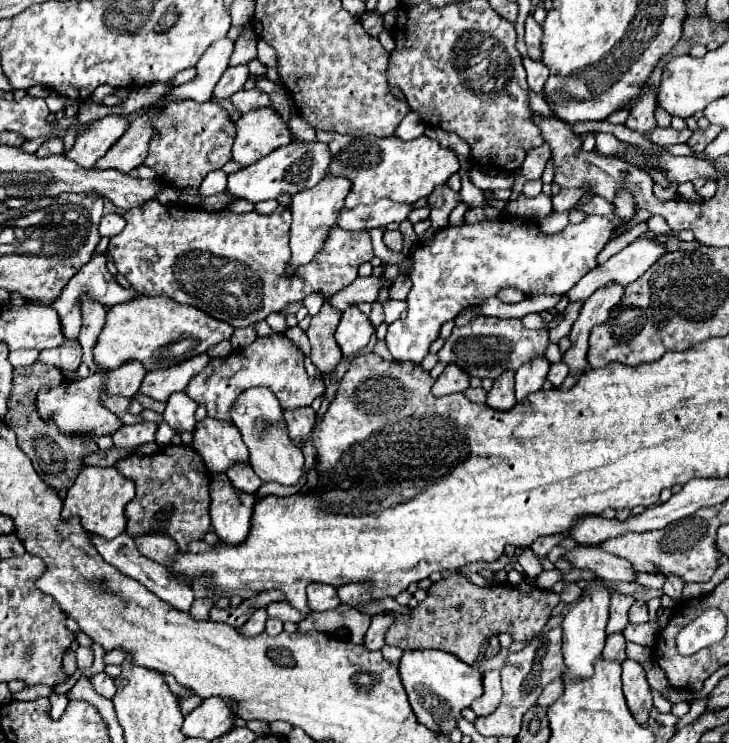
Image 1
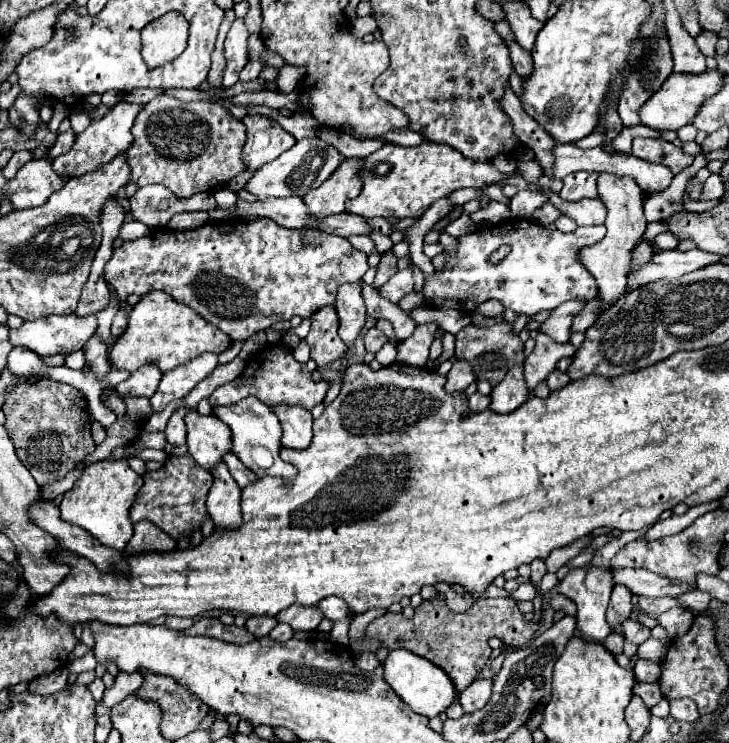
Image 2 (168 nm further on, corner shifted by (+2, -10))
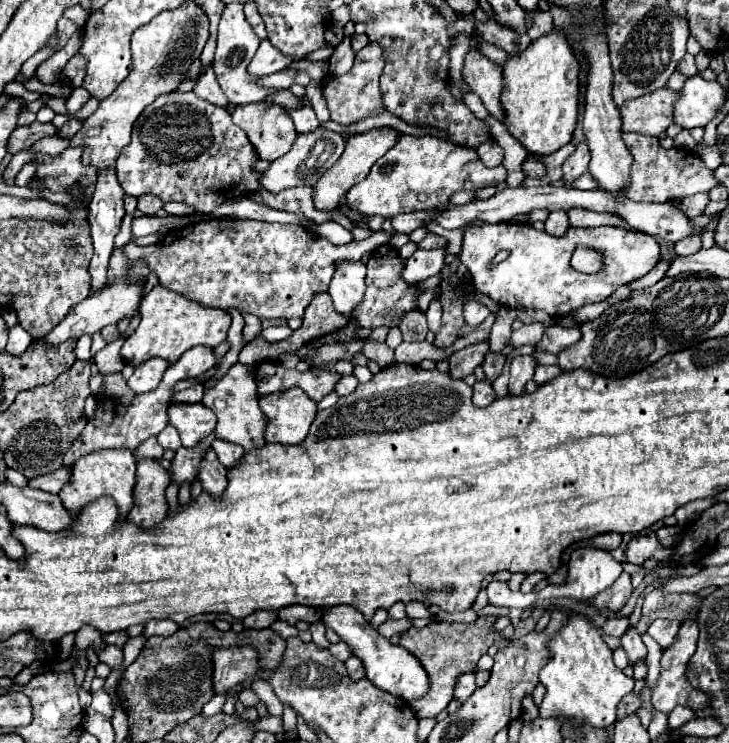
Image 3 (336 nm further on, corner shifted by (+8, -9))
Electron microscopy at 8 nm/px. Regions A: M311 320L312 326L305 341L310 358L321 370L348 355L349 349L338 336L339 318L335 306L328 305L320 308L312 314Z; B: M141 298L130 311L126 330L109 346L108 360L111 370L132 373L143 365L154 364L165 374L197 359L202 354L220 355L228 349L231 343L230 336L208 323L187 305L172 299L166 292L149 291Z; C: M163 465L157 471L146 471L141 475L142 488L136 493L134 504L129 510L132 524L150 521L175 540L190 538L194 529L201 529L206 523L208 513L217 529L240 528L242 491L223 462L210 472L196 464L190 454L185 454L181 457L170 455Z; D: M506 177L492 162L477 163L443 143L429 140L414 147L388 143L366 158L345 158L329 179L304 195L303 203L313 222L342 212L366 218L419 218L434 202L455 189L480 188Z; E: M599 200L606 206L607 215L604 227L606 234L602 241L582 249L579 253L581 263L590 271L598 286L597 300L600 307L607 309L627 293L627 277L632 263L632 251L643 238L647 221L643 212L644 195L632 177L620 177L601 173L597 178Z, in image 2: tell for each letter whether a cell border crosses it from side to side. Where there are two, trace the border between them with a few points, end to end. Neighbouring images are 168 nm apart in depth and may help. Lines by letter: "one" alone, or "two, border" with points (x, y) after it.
A: one
B: one
C: two, border (212, 472), (213, 482), (207, 492), (204, 503), (207, 513)
D: two, border (361, 158), (358, 169), (361, 187), (358, 194), (344, 204), (345, 211)
E: one

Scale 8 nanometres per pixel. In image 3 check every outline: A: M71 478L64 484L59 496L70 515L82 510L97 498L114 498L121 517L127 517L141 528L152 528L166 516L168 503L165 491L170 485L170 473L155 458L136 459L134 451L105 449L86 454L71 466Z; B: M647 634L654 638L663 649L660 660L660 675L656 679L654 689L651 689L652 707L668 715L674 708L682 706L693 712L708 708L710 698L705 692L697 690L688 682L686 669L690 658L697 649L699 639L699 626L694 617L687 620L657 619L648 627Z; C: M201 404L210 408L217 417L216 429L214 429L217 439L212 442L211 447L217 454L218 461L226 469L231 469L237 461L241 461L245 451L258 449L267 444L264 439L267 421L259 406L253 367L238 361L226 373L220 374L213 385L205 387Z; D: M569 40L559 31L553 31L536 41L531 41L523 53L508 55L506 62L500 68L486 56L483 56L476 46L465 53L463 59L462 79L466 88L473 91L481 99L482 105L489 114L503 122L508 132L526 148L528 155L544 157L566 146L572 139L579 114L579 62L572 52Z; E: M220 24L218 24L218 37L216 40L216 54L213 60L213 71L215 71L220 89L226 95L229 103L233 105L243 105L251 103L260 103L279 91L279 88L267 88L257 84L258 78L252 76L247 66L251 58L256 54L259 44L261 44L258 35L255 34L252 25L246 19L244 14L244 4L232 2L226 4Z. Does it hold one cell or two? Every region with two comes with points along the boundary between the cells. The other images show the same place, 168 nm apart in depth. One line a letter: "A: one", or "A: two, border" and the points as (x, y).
A: two, border (137, 459), (132, 493), (133, 503), (127, 516)
B: two, border (681, 621), (675, 637), (663, 649)
C: two, border (217, 439), (233, 441), (244, 451)
D: two, border (501, 67), (502, 89), (499, 103), (501, 105), (503, 121)
E: one

